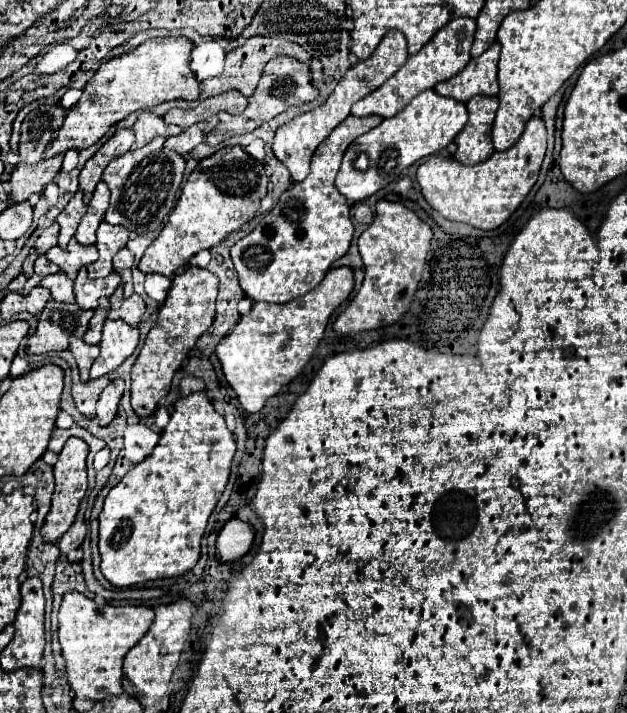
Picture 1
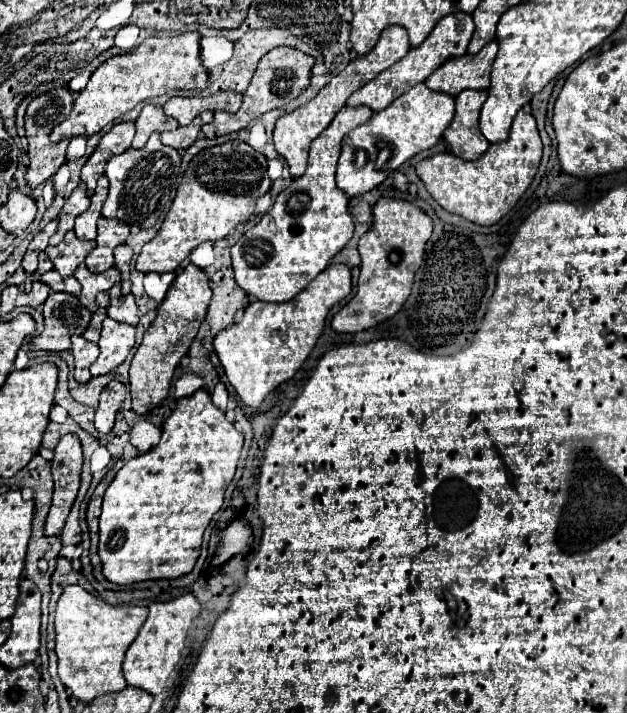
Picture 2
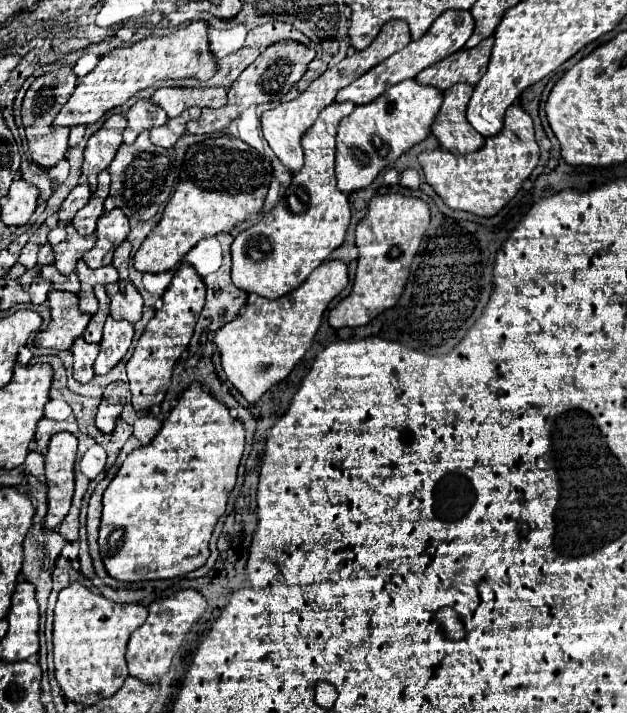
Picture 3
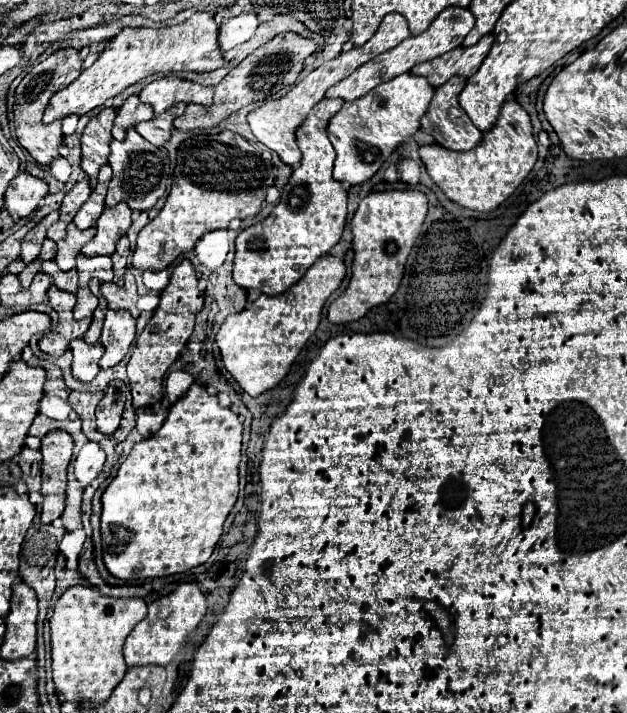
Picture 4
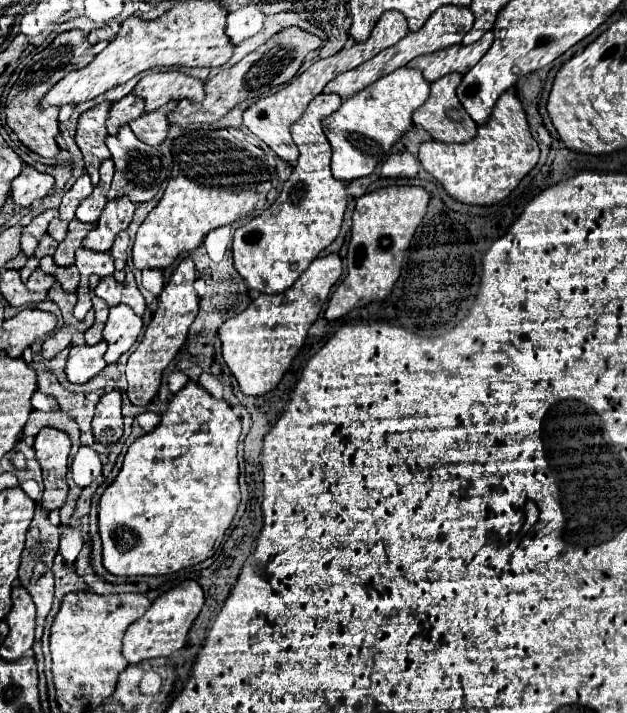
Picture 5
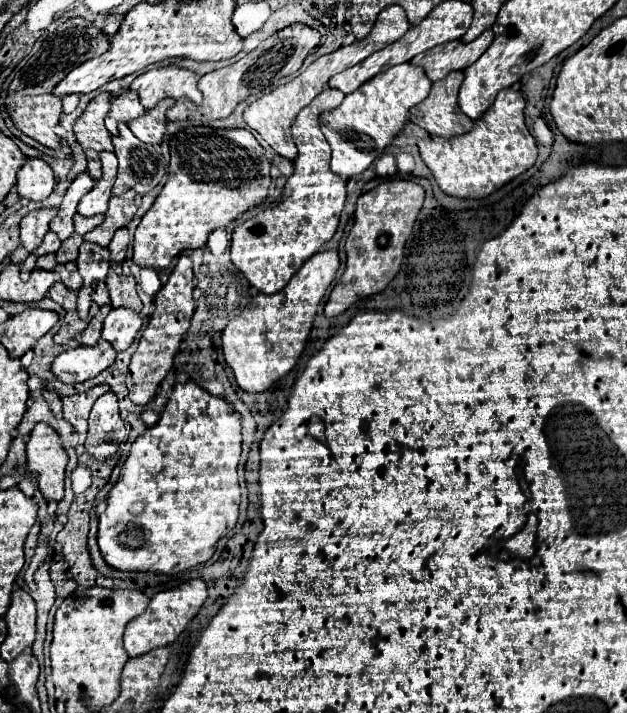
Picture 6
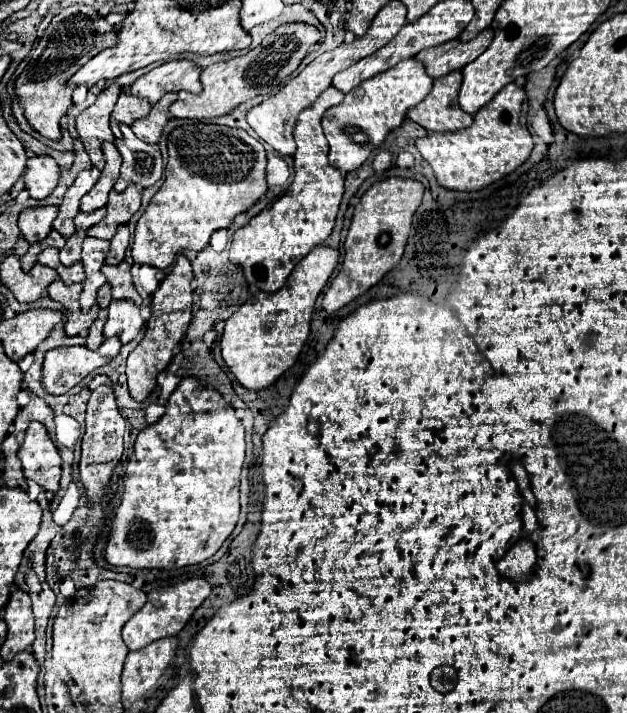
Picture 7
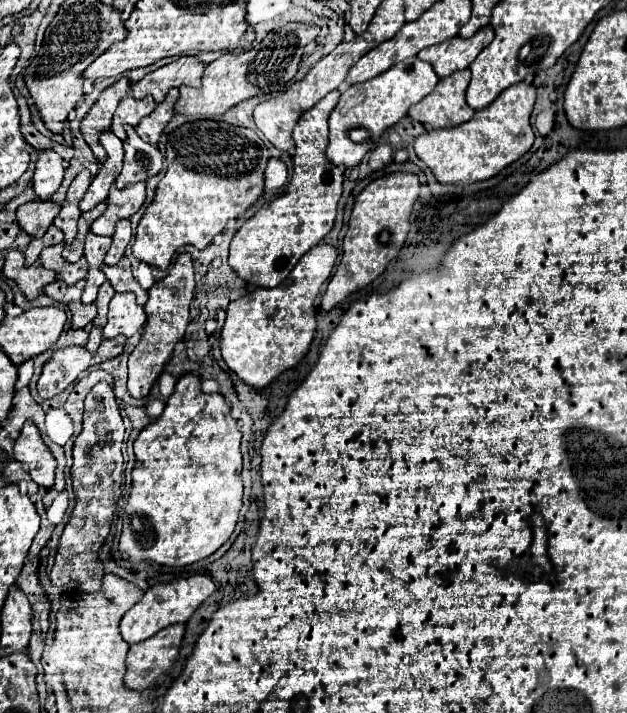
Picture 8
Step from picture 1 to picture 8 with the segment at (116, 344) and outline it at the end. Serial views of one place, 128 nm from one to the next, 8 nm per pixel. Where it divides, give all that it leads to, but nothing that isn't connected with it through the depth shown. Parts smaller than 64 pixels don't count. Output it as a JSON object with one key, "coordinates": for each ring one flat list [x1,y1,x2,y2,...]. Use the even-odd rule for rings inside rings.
{"coordinates":[[114,294,114,298,110,300,108,322,102,328,102,332,104,332,104,338,114,338,118,334,124,334,126,338,130,338,144,324,146,324,146,312,142,310,142,306,136,304,136,296]]}

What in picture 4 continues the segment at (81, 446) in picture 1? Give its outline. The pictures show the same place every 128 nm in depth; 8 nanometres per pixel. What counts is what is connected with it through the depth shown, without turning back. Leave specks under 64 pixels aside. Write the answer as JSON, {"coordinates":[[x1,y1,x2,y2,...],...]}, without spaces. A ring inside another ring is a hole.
{"coordinates":[[54,430,42,438,42,524,52,524,64,512,66,470,72,458,74,440,68,432]]}

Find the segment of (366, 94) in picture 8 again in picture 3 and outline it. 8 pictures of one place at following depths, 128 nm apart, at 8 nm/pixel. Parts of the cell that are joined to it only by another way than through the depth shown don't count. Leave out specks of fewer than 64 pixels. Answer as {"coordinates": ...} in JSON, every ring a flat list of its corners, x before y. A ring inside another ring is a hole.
{"coordinates":[[404,80,388,88,380,100,366,106,356,106,356,112,340,122,336,136,338,188,344,194,368,188,384,168,392,166,412,146,426,140,442,100,444,94,438,88,422,86,416,80]]}

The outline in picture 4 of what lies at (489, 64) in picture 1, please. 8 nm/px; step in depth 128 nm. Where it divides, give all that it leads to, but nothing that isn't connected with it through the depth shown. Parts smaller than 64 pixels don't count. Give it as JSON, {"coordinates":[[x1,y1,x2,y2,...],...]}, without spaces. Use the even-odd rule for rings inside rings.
{"coordinates":[[486,34,486,36,482,36,482,40,478,44,470,46,470,48,458,46,456,50,450,50,448,54,444,54,440,58,434,58,434,60,422,62,422,64,416,64,412,68,412,74,428,78,428,82,434,88,442,86,452,76,470,78,472,74,478,72,478,66,488,56,488,52,492,48,492,42,494,42,494,36,492,34]]}

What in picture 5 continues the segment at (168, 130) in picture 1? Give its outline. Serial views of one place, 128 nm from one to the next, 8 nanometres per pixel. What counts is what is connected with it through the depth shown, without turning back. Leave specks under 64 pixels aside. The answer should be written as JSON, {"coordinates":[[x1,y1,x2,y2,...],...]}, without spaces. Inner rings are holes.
{"coordinates":[[128,94,124,96,122,100,114,102,112,108,110,108,110,116,108,116,108,122,112,125,107,125,108,134,116,136,118,134,118,127,122,124,128,124,132,120,136,120,138,116,144,114,144,102,134,96,134,94]]}

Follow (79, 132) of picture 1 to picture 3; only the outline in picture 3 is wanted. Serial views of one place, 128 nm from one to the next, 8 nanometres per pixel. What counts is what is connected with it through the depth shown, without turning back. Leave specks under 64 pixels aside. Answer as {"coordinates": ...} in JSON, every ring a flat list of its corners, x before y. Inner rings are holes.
{"coordinates":[[198,20,180,28,168,36,148,36,128,48,116,48,104,58,100,58,98,66,84,78,78,80,74,94,70,96,68,104,60,110,54,120,54,128,58,126,90,126,98,122,108,110,122,106,128,102,136,92,154,86,160,80,180,80,180,78,196,78,206,82,216,72,216,60,208,50,208,36,206,36,206,22]]}

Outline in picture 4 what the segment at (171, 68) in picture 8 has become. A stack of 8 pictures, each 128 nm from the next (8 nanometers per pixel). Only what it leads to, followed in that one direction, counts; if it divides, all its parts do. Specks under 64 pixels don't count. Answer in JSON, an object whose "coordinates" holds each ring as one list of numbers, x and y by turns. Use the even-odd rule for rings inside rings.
{"coordinates":[[162,76,150,82,140,92,140,100,144,104,150,104,156,114,162,114,178,102,186,102,186,104,194,102,194,104,208,106,212,104,214,98,212,92,214,90,210,86,202,86,190,80,180,80,176,76]]}

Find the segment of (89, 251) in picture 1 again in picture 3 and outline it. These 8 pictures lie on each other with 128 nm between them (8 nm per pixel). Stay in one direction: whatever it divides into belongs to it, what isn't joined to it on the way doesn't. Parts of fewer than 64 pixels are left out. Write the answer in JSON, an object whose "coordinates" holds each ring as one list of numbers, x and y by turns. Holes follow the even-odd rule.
{"coordinates":[[70,224,66,228,66,240,56,244,52,250,54,250,54,256,56,256,56,262,54,266,58,268,60,274,72,274,74,268,76,268,76,262,82,258,84,252,88,252,88,248,92,248,96,244,96,238,94,236,80,236,74,226]]}

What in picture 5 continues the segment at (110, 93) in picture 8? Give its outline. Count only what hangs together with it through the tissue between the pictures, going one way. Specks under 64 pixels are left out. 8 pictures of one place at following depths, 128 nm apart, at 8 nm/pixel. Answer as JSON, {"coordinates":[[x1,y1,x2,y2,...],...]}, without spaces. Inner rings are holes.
{"coordinates":[[102,102,90,110,86,110,78,120,78,132,76,132,76,144,84,154,86,172,92,178,92,184,98,184,98,168,100,164,110,158,110,150,104,144,106,132,106,118,110,112,110,102]]}

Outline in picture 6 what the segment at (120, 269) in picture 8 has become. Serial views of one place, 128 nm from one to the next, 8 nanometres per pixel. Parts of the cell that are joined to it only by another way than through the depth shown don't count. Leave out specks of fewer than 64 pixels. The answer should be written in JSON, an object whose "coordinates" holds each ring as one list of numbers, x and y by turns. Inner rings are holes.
{"coordinates":[[124,264,124,274,118,276,114,272,110,272,106,276,106,288,108,288,108,294,110,294,110,302,112,302,112,308,130,308,134,312,140,312,142,310,142,302,136,294,136,282,134,282,134,276,130,274,128,266]]}

